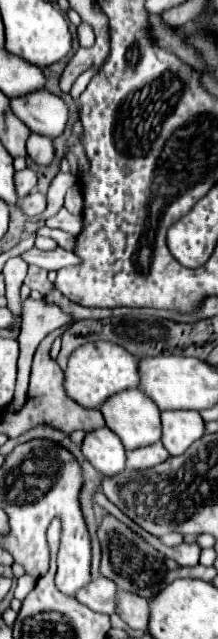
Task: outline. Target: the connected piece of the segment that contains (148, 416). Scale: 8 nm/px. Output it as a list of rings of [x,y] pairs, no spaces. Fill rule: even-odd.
[[[140,389],[114,393],[114,397],[102,403],[100,413],[104,415],[106,427],[120,437],[126,449],[152,445],[162,437],[160,411]]]

